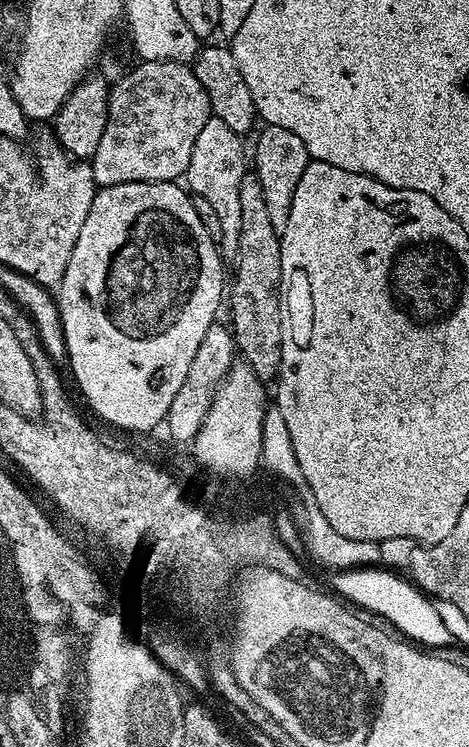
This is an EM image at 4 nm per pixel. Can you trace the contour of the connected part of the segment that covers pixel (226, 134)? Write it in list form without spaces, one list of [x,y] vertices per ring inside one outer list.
[[[209,116],[206,126],[202,126],[198,133],[198,142],[194,142],[194,154],[190,154],[190,166],[186,173],[186,181],[188,180],[189,184],[187,187],[197,197],[204,196],[205,202],[212,207],[213,214],[220,219],[220,232],[224,235],[222,248],[228,254],[235,253],[240,241],[242,205],[238,202],[238,190],[246,174],[244,144],[240,140],[243,140],[241,133],[230,130],[230,126],[226,126],[226,122],[216,116]]]

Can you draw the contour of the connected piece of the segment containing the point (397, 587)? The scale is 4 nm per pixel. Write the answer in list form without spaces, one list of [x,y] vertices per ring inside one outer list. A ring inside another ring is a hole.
[[[365,566],[358,569],[347,569],[335,573],[332,589],[339,597],[362,607],[388,620],[393,629],[403,637],[415,643],[422,643],[426,648],[449,647],[453,643],[448,631],[439,617],[434,602],[409,579],[402,579],[399,573],[378,566]],[[396,627],[396,628],[395,628]],[[418,641],[418,642],[417,642]]]

